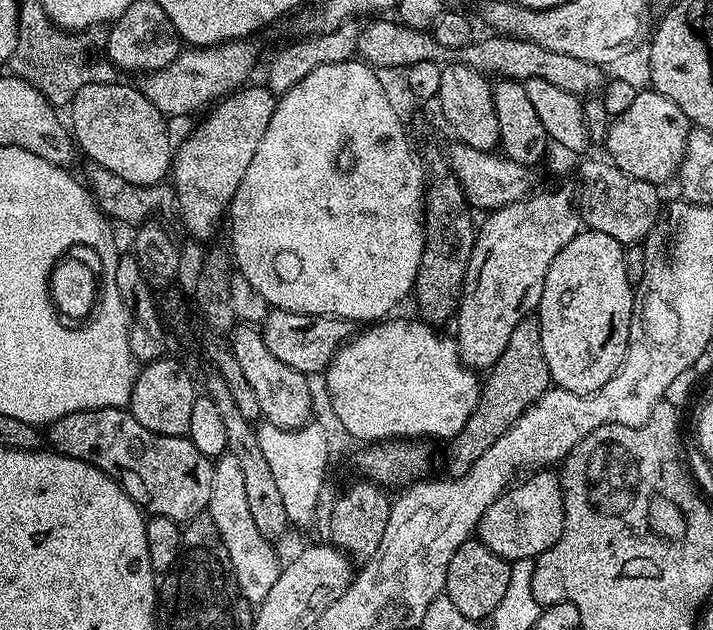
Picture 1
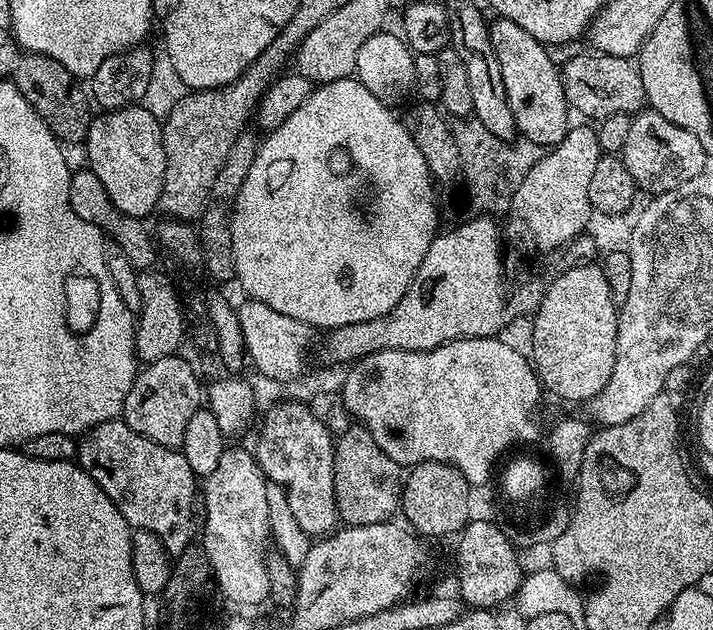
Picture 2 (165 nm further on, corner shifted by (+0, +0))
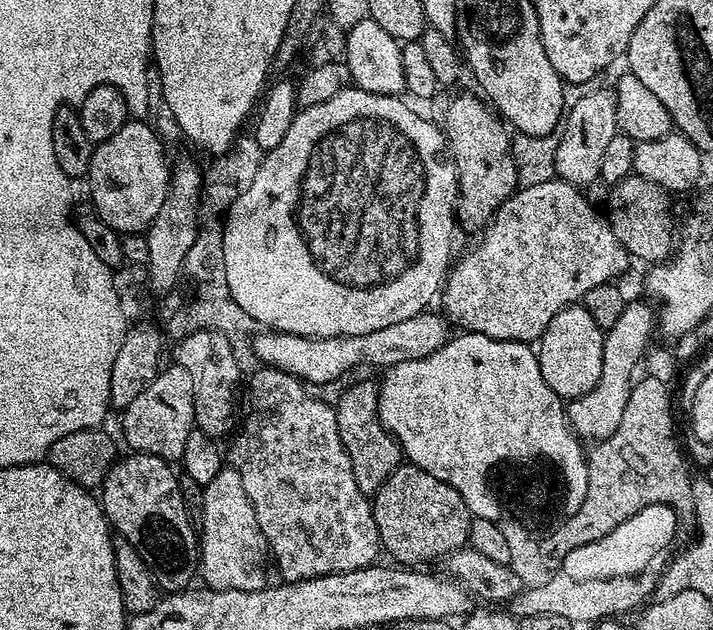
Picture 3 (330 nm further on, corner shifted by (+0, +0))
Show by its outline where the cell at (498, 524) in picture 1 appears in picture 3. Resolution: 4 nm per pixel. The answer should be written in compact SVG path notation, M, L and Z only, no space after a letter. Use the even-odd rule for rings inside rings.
M632 302L625 303L624 309L622 310L622 314L618 318L618 322L614 322L614 326L607 331L604 332L604 349L602 350L602 370L600 371L600 377L594 382L594 386L591 388L589 392L586 394L582 394L581 396L577 396L575 398L569 399L566 404L566 419L568 421L569 428L572 429L573 432L576 433L577 437L581 441L589 442L588 440L592 440L591 442L599 442L601 440L605 440L606 438L610 438L610 434L614 434L614 430L618 430L618 422L622 422L622 410L626 410L626 402L630 398L630 394L632 393L632 386L634 383L634 377L632 375L635 374L636 368L638 372L638 365L641 363L642 357L645 355L647 344L649 343L648 334L653 332L654 330L654 312L647 308L649 305L647 303L644 304L632 304Z

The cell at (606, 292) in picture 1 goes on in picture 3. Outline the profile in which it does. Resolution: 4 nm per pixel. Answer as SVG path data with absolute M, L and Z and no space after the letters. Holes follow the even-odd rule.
M569 306L546 326L538 341L538 359L546 386L561 398L575 398L586 394L600 377L604 332L583 306Z

